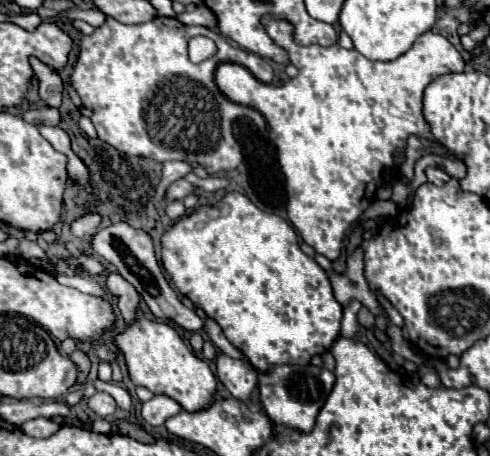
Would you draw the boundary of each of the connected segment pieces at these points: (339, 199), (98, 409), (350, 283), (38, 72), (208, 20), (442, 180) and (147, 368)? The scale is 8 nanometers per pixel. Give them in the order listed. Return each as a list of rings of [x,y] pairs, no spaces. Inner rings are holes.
[[[424,32],[418,36],[406,54],[390,62],[372,62],[358,50],[344,50],[338,44],[328,48],[316,44],[296,44],[292,50],[288,50],[288,54],[292,64],[298,68],[298,76],[290,78],[282,86],[256,82],[256,78],[244,70],[244,66],[230,62],[218,66],[216,84],[220,86],[220,92],[232,102],[252,106],[264,114],[270,128],[270,142],[276,146],[278,162],[282,174],[286,176],[288,221],[299,232],[303,242],[334,262],[340,258],[346,230],[372,204],[382,168],[396,164],[396,152],[406,148],[408,136],[416,134],[418,138],[434,140],[424,118],[422,100],[426,86],[438,76],[464,72],[466,62],[448,42],[448,38],[434,32]]]
[[[96,392],[94,396],[90,396],[90,398],[88,398],[88,406],[90,406],[98,416],[102,416],[102,418],[112,416],[114,410],[116,410],[114,398],[112,398],[110,394],[106,394],[106,392]]]
[[[356,250],[356,258],[348,258],[348,270],[344,274],[330,274],[336,300],[346,308],[350,300],[360,300],[372,314],[380,314],[382,308],[368,288],[364,278],[364,252]]]
[[[30,58],[34,76],[38,78],[38,92],[40,98],[52,106],[52,108],[60,108],[60,100],[62,100],[62,80],[58,76],[58,72],[50,70],[46,64],[42,64],[36,58]]]
[[[196,6],[196,8],[188,8],[186,12],[176,16],[182,24],[194,24],[194,26],[206,26],[206,28],[216,28],[216,16],[212,14],[212,10],[208,10],[208,6]]]
[[[426,168],[426,176],[428,176],[428,182],[436,186],[444,186],[450,180],[450,176],[442,168]]]
[[[144,312],[140,314],[140,322],[132,322],[132,326],[126,326],[114,336],[114,344],[124,354],[130,380],[136,386],[144,386],[152,394],[166,394],[188,412],[208,406],[210,396],[216,390],[216,376],[212,374],[208,362],[188,350],[180,334],[170,324],[152,322]]]

